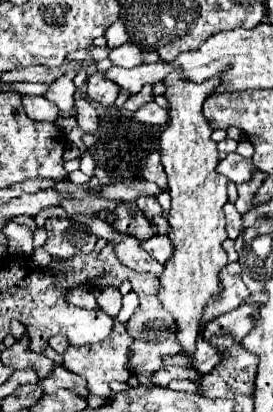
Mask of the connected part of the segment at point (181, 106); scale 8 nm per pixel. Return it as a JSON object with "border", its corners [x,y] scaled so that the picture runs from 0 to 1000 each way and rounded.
{"border":[[[648,165],[604,189],[604,238],[619,267],[619,296],[582,335],[590,393],[619,432],[626,466],[626,510],[619,534],[619,578],[641,592],[634,621],[612,631],[597,665],[582,670],[582,728],[604,752],[619,752],[648,786],[648,825],[678,859],[714,850],[714,830],[736,811],[736,777],[751,743],[773,728],[795,728],[817,704],[810,655],[832,646],[832,612],[810,602],[832,578],[817,495],[832,490],[832,432],[795,422],[802,364],[773,340],[780,306],[744,277],[744,248],[766,228],[795,218],[810,184],[780,184],[744,204],[663,189]]]}

